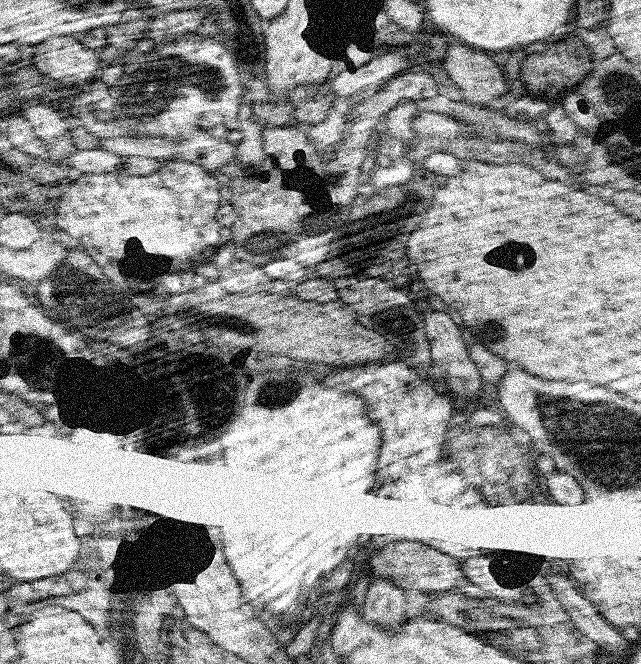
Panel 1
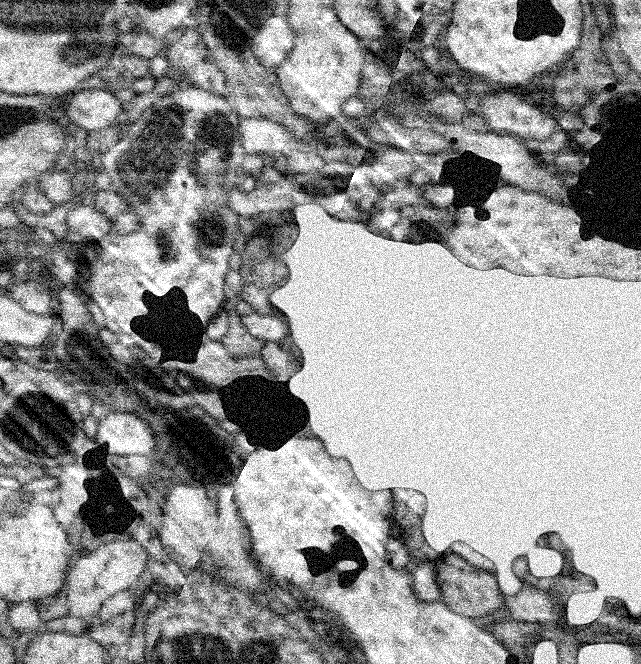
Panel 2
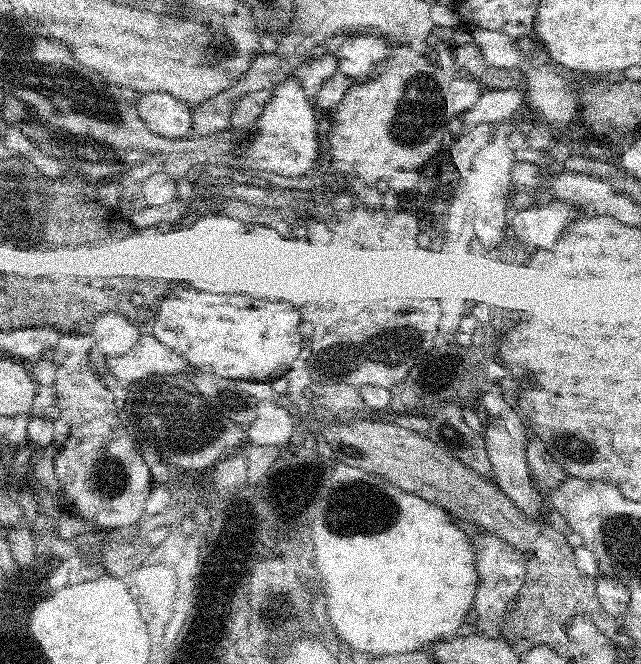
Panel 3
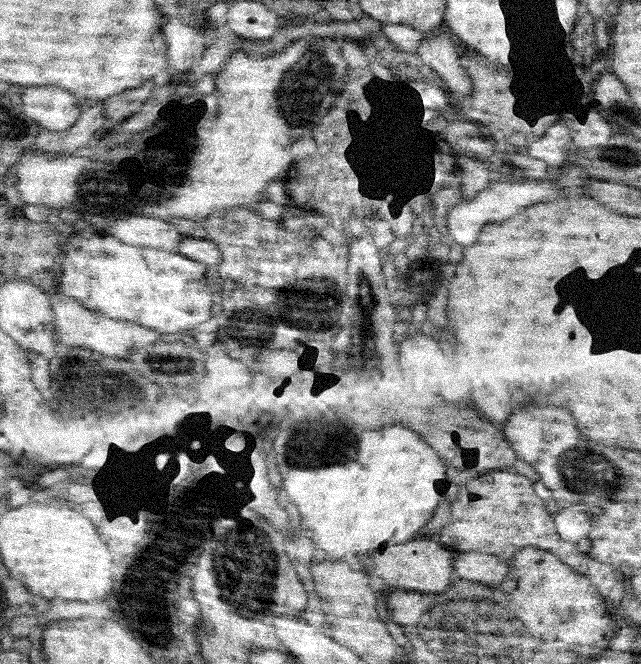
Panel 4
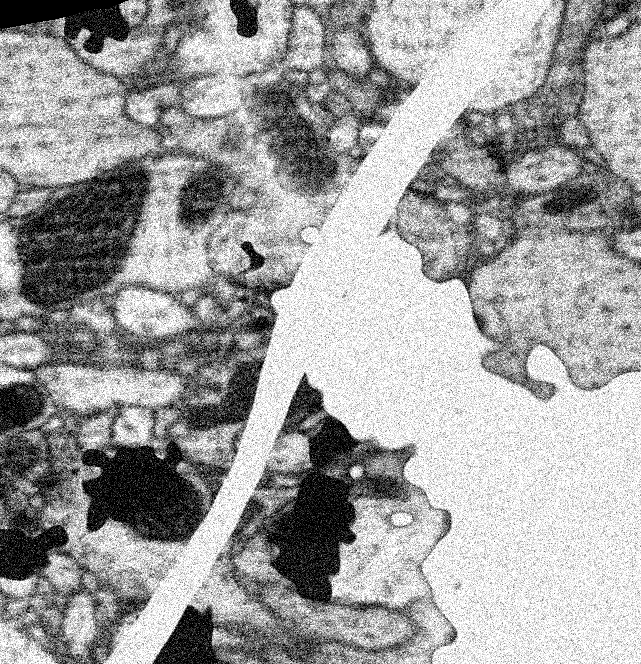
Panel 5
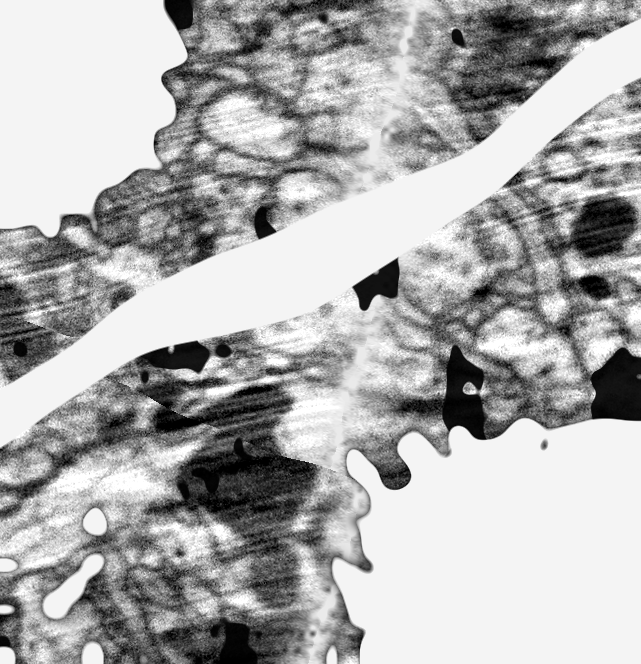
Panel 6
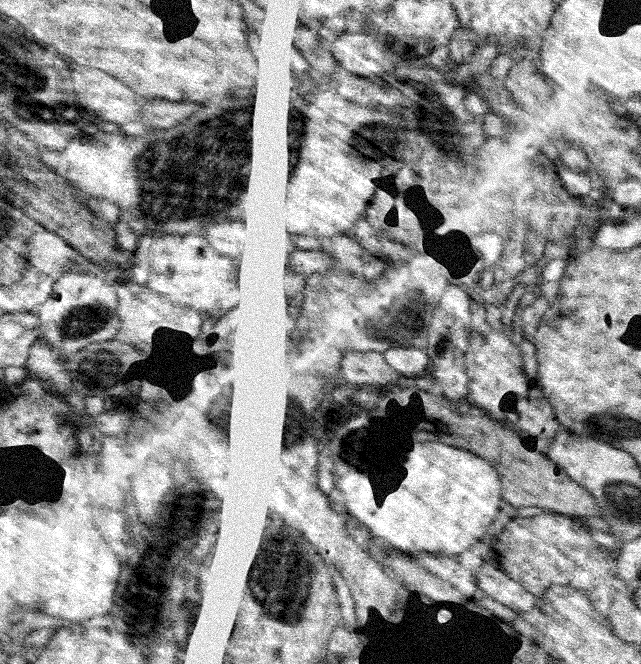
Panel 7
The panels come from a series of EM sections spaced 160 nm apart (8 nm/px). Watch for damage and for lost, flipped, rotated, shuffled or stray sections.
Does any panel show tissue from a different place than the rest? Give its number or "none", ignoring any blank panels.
6

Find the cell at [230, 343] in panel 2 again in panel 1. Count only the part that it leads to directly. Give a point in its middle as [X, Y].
[241, 279]

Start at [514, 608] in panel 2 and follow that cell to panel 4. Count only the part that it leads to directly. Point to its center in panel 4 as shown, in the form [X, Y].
[474, 565]

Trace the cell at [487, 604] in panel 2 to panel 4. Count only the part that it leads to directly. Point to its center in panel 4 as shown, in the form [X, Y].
[414, 565]

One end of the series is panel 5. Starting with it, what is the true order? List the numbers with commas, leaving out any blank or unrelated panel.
5, 7, 4, 3, 1, 2

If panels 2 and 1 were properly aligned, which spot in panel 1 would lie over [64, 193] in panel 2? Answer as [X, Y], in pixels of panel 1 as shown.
[42, 142]

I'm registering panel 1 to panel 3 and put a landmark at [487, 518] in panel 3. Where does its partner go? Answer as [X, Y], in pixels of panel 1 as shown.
[414, 369]

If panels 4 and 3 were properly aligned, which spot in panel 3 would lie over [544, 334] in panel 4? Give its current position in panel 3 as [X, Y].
[620, 387]

